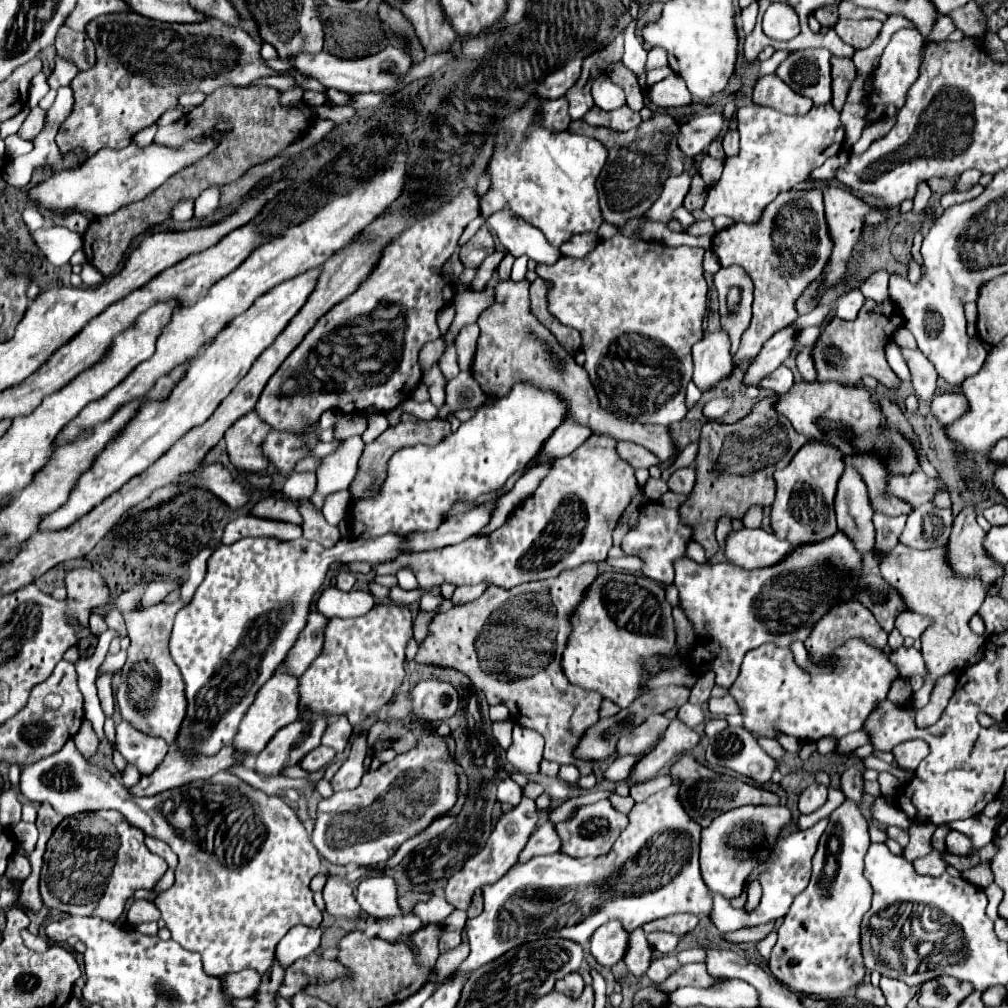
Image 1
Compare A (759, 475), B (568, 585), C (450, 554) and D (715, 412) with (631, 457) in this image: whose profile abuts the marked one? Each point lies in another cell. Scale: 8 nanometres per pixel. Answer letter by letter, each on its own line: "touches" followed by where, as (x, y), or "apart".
A: apart
B: apart
C: touches (623, 458)
D: apart

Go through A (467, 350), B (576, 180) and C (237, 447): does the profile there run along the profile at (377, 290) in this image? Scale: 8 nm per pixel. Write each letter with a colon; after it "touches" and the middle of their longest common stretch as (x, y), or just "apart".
A: apart
B: touches (479, 208)
C: touches (262, 419)

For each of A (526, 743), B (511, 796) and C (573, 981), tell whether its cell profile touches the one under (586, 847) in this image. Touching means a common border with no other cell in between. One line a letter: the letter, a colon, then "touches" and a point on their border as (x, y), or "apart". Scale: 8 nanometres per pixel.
A: apart
B: apart
C: apart

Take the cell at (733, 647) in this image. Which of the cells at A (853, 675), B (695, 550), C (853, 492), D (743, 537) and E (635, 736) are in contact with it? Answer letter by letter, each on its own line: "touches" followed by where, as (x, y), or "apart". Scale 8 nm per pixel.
A: touches (752, 649)
B: touches (695, 560)
C: touches (851, 542)
D: touches (763, 567)
E: apart

